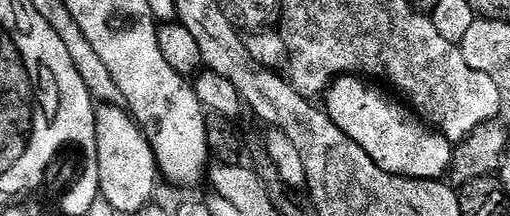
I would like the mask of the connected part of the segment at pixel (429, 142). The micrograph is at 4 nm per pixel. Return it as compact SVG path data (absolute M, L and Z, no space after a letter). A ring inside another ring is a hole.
M345 74L337 76L328 85L322 107L334 126L338 126L346 138L358 142L358 146L362 146L362 150L374 158L376 165L391 176L409 176L412 180L444 180L452 166L454 145L425 124L411 107L405 106L399 99L391 100L372 84L375 83L359 75Z

